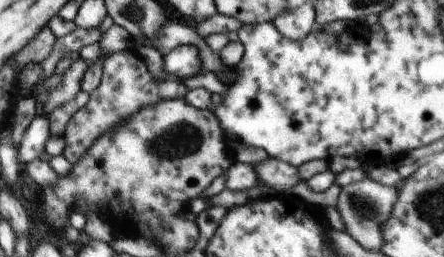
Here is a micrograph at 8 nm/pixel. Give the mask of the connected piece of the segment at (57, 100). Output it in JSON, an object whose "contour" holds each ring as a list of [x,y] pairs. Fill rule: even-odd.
{"contour":[[[80,58],[75,62],[71,62],[65,74],[64,85],[50,93],[50,97],[48,97],[48,101],[44,106],[44,115],[49,118],[58,107],[62,107],[78,97],[78,93],[82,91],[82,80],[88,68],[89,65],[86,59]]]}

